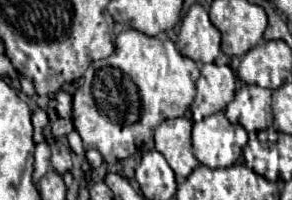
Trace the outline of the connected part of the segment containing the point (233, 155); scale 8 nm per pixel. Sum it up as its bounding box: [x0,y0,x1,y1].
[193,113,248,169]

